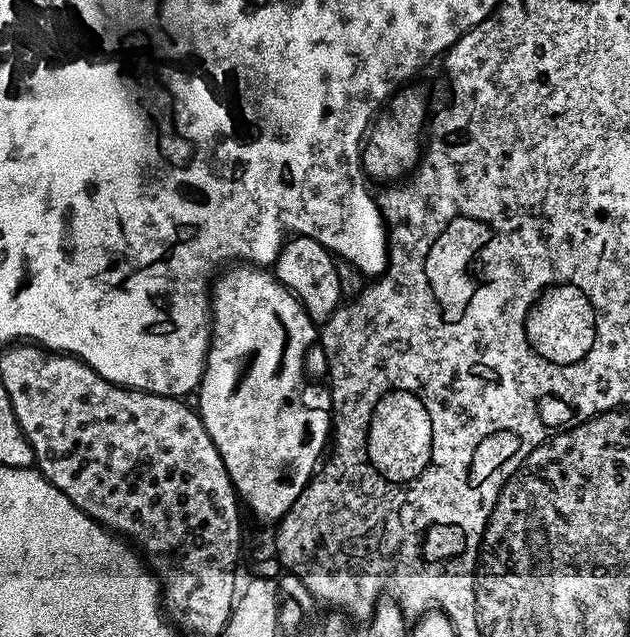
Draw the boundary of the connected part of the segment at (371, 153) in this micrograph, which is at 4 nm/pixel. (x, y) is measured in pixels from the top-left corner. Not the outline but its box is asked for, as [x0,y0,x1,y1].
[361,85,431,181]

